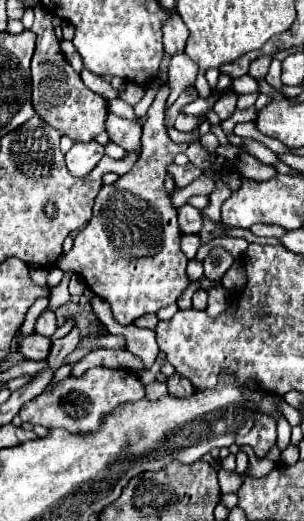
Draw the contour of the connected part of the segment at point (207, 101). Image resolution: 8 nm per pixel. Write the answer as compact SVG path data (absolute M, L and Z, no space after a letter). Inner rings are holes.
M224 88L224 90L220 90L220 92L212 92L208 98L196 98L194 102L186 104L186 106L182 108L182 112L184 112L184 114L202 116L202 114L206 114L206 112L214 106L214 102L216 102L218 98L222 98L222 96L226 96L226 94L236 94L236 92L234 92L232 88Z

